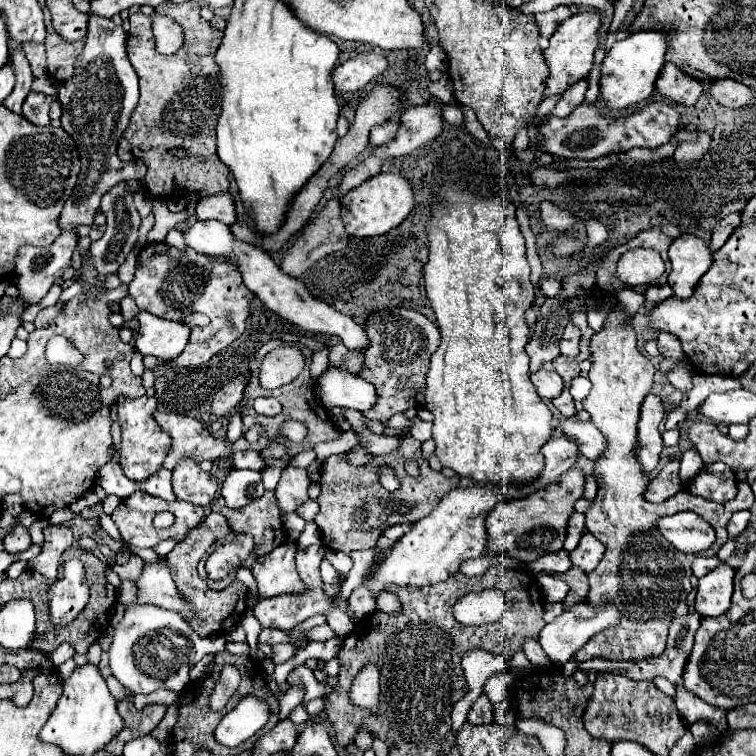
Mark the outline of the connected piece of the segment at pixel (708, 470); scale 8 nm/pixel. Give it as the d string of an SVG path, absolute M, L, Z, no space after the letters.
M724 463L706 465L698 477L694 477L688 491L708 501L726 503L736 497L736 473Z

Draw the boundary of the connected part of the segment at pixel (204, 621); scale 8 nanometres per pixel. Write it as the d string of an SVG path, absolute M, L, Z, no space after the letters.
M210 513L202 521L202 525L198 525L194 531L190 531L190 535L186 537L186 541L182 541L182 545L176 545L168 553L168 567L170 567L170 573L174 577L178 591L182 593L182 597L192 601L192 605L196 605L196 619L190 621L190 625L194 627L194 631L200 637L210 637L210 635L228 631L230 625L238 623L240 615L246 611L248 587L244 583L230 583L222 591L212 591L196 571L196 565L204 557L204 553L210 549L210 543L216 543L218 535L228 535L228 533L232 533L232 529L226 525L226 517L220 513Z

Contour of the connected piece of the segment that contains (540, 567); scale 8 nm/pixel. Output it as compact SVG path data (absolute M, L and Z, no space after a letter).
M560 549L558 553L546 553L546 555L538 557L536 561L528 563L528 567L530 567L534 573L540 573L540 571L564 573L566 569L570 569L570 559L568 559L568 553L566 553L564 549Z

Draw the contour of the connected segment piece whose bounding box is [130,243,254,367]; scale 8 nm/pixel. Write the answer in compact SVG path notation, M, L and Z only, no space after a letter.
M156 243L146 245L146 249L138 253L138 273L130 283L130 297L140 309L170 321L184 323L184 317L194 311L210 317L208 327L192 327L190 343L178 359L170 361L178 367L192 367L206 363L214 353L228 347L244 333L248 303L252 301L254 293L250 293L250 289L244 285L238 269L220 257L202 257L200 253L194 253L194 249L180 253L170 245Z

